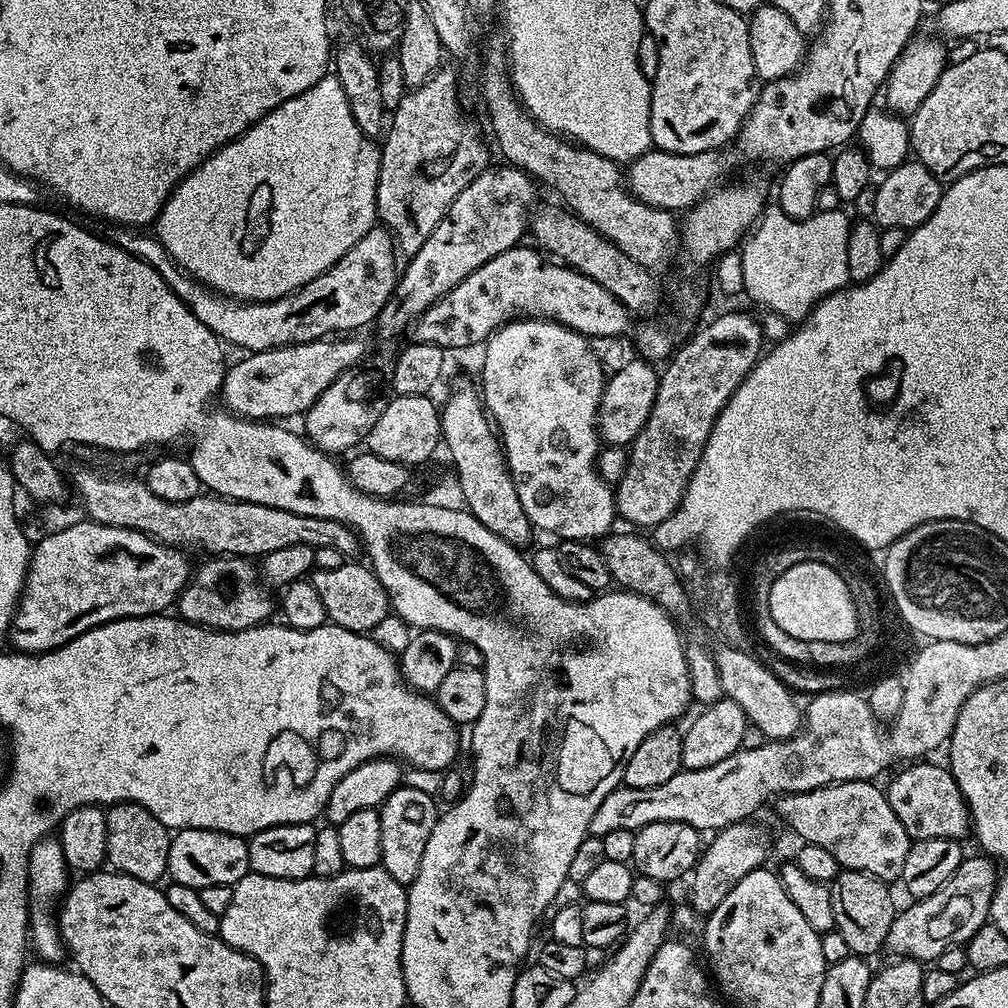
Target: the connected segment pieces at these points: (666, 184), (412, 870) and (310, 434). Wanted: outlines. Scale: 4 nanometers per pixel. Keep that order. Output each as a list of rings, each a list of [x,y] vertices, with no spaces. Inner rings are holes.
[[[719,148],[706,150],[702,154],[649,150],[627,165],[626,187],[633,196],[646,202],[646,206],[661,208],[673,214],[679,213],[679,208],[692,208],[709,192],[725,183],[724,175],[732,168],[732,160],[726,153],[727,151]]]
[[[395,788],[384,799],[378,811],[382,822],[382,854],[380,864],[394,878],[394,882],[405,886],[418,878],[418,866],[422,866],[422,853],[426,850],[426,842],[430,839],[430,830],[434,830],[438,819],[437,801],[428,792],[420,788]]]
[[[360,370],[343,372],[337,380],[330,382],[330,386],[326,386],[326,390],[322,390],[320,397],[308,407],[307,412],[303,413],[303,435],[311,440],[316,448],[321,448],[326,453],[348,451],[351,453],[357,447],[355,444],[359,440],[361,443],[367,437],[374,422],[378,422],[384,405],[385,401],[379,400],[372,393],[371,382],[360,373]]]

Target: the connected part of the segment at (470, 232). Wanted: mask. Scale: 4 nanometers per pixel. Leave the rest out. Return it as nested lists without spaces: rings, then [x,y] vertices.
[[[490,166],[446,210],[442,222],[434,226],[430,238],[403,265],[396,281],[396,291],[386,302],[374,321],[384,340],[396,340],[404,331],[413,327],[414,321],[435,300],[442,298],[462,278],[474,274],[478,266],[490,262],[498,254],[517,247],[526,236],[530,224],[530,213],[536,200],[536,188],[531,176],[520,168]]]

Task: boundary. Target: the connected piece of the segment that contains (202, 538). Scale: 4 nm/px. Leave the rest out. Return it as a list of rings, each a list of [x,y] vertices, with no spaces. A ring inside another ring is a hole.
[[[80,468],[70,476],[70,484],[84,503],[87,519],[106,526],[118,526],[138,530],[159,544],[189,550],[201,548],[204,554],[223,554],[262,558],[274,550],[286,550],[286,546],[310,546],[333,548],[345,558],[352,558],[361,551],[359,536],[352,528],[330,518],[310,518],[306,514],[290,514],[290,510],[278,510],[245,500],[229,500],[215,494],[201,494],[186,502],[166,502],[148,489],[143,479],[132,476],[107,476],[96,468]]]

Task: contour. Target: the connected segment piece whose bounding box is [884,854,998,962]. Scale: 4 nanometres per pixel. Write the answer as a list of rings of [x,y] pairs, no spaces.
[[[975,854],[976,856],[969,855],[963,862],[958,866],[958,870],[954,870],[954,874],[950,879],[945,882],[943,886],[941,886],[938,890],[934,890],[934,894],[930,894],[926,898],[922,898],[921,900],[912,900],[909,903],[909,908],[901,907],[899,911],[897,911],[896,917],[894,918],[894,922],[890,926],[890,934],[886,934],[886,938],[884,939],[884,943],[886,945],[887,951],[892,951],[891,954],[896,958],[907,958],[909,960],[918,960],[921,962],[935,962],[938,957],[943,954],[946,950],[950,950],[951,948],[957,946],[967,945],[967,942],[973,934],[983,926],[983,924],[989,923],[990,913],[992,911],[992,899],[994,898],[994,894],[996,893],[996,881],[998,879],[998,868],[995,863],[989,857],[983,854]]]

